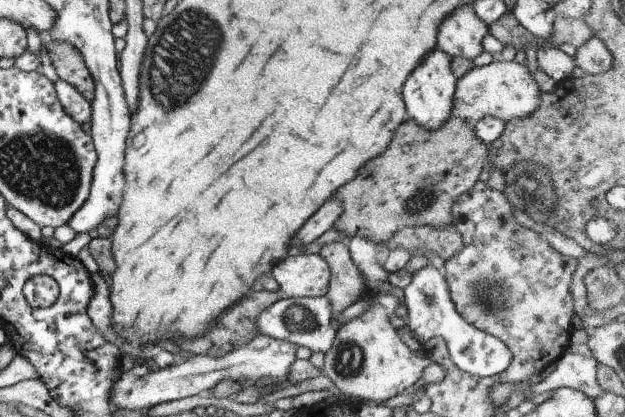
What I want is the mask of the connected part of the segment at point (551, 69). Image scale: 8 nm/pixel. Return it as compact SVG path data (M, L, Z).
M538 46L536 64L538 69L555 83L571 77L572 69L575 67L573 58L564 54L558 47Z

